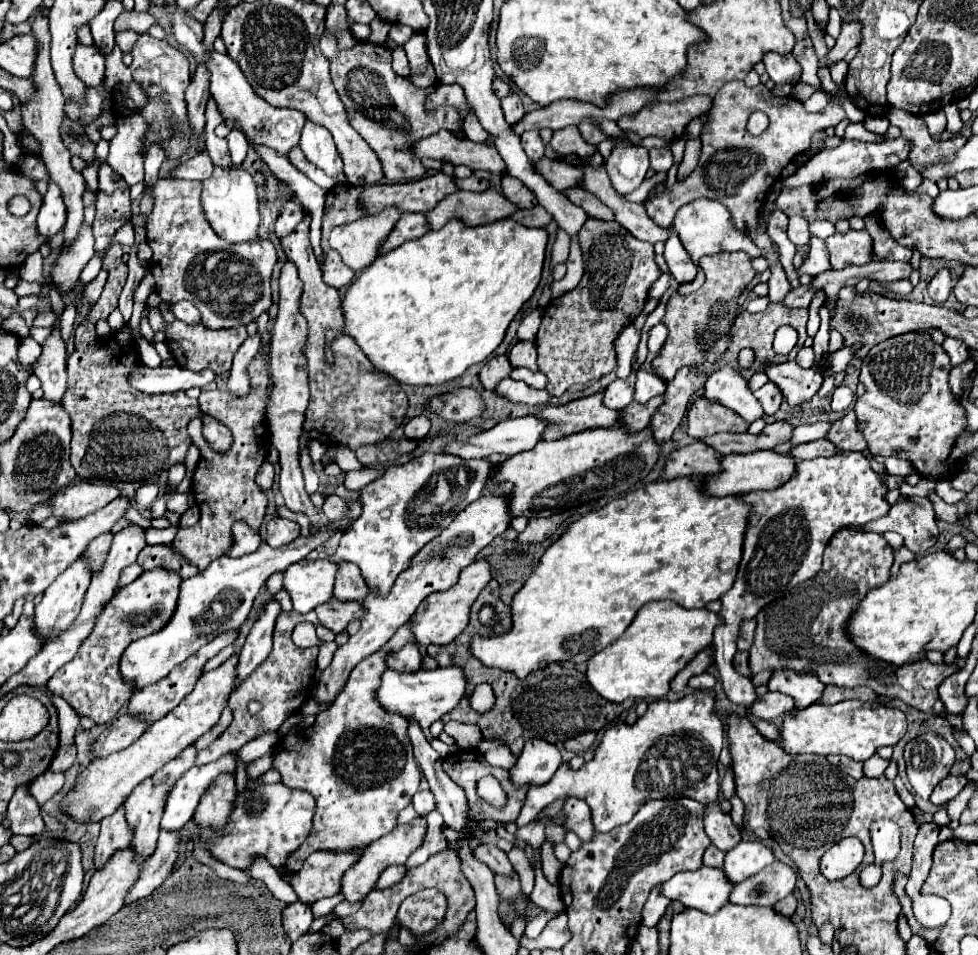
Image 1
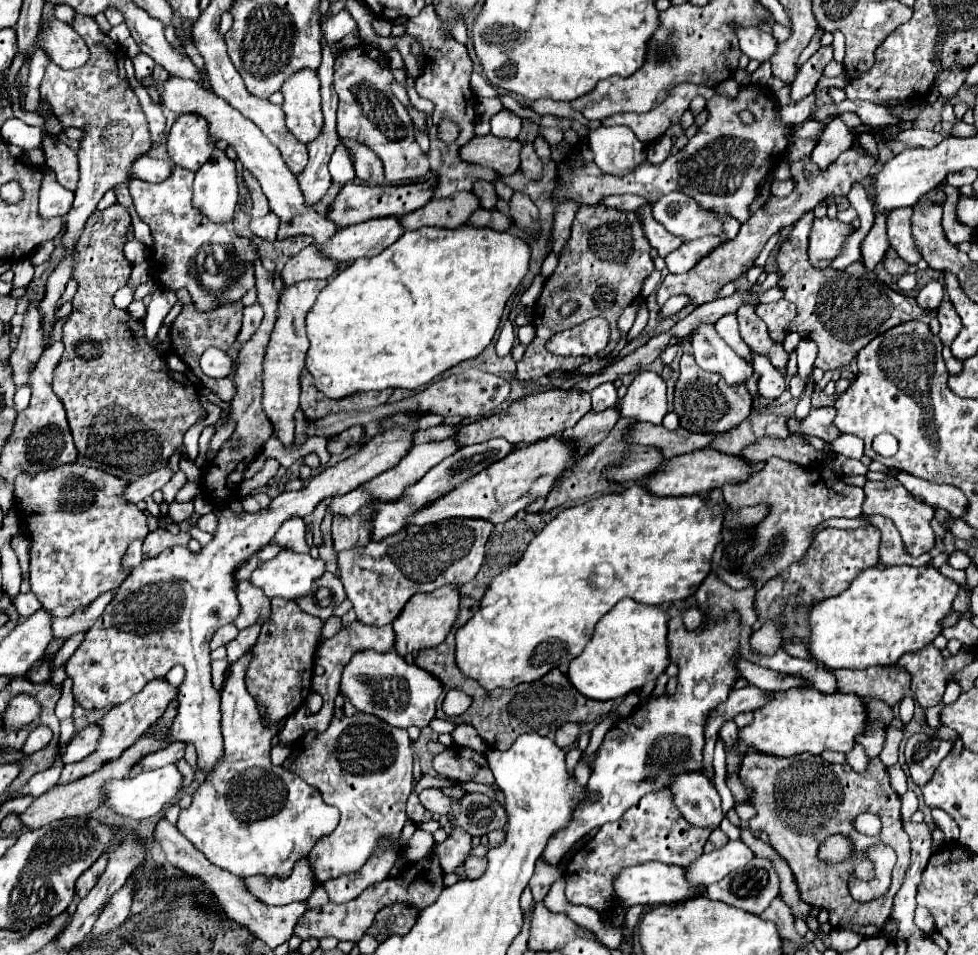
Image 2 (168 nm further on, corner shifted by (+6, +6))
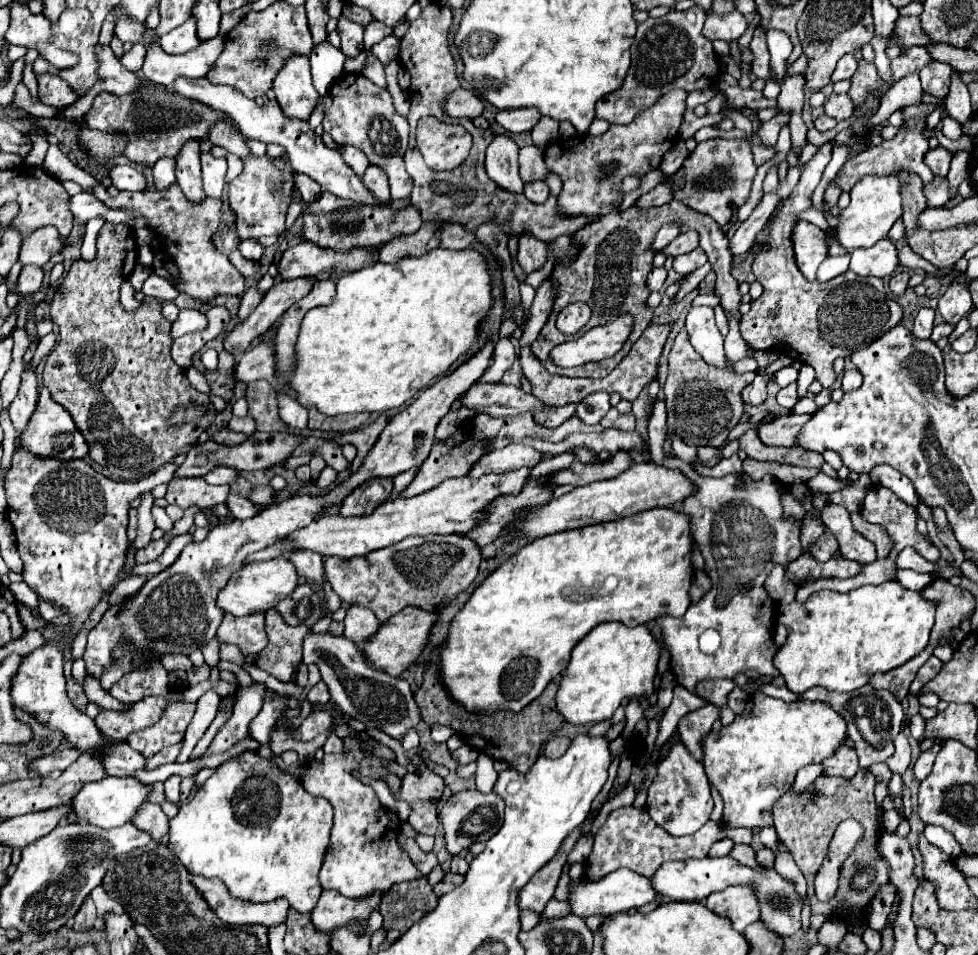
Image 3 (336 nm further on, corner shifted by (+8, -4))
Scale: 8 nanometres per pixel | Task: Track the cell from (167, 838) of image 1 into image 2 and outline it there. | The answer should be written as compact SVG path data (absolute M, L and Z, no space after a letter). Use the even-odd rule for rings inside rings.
M130 876L128 882L126 882L120 890L116 890L114 896L110 898L110 902L104 906L98 922L94 924L92 936L108 934L108 932L116 930L116 928L124 922L124 918L126 918L128 912L130 912L134 892L136 892L136 876Z

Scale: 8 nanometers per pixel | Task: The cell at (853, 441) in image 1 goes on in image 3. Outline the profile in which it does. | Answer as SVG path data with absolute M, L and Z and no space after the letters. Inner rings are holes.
M782 412L776 418L758 426L758 438L768 446L792 446L796 432L800 432L808 418L808 414L798 416L792 412Z

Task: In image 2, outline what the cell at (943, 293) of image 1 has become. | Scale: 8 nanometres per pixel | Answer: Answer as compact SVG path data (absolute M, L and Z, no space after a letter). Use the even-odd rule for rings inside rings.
M938 280L928 282L928 284L920 290L920 294L916 296L916 302L918 302L918 306L922 306L922 308L938 308L938 306L942 304L942 300L944 300L944 286L942 286Z

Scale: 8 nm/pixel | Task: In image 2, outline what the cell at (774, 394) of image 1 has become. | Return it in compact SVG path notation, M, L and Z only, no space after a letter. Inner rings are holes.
M752 354L754 370L758 374L758 394L766 400L776 400L786 390L786 378L766 362L766 358L758 358L758 354Z

